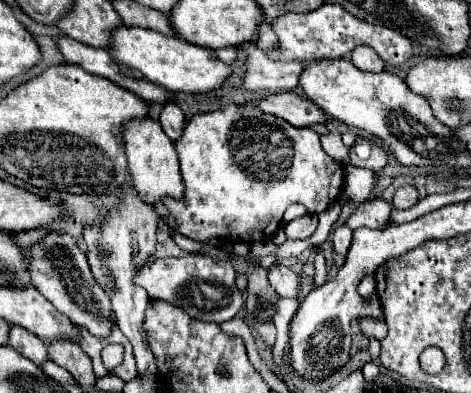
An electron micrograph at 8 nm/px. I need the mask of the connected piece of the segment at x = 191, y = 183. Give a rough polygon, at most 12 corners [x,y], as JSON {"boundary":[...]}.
{"boundary":[[251,104],[193,116],[175,148],[197,242],[269,240],[345,168]]}

